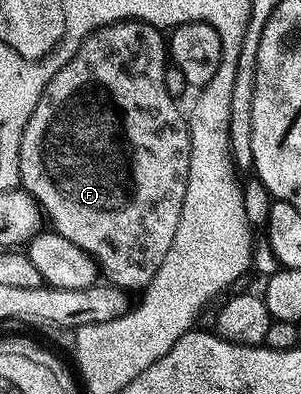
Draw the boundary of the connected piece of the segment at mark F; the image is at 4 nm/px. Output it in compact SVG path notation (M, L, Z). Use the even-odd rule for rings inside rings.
M117 21L114 25L89 34L77 46L73 58L49 80L31 119L21 131L21 180L20 188L30 193L41 206L42 214L59 235L71 239L83 251L96 257L100 272L107 276L108 284L126 291L144 290L149 280L157 273L163 255L173 242L177 224L181 218L181 204L185 198L185 177L189 174L189 131L186 118L177 110L169 85L165 82L165 61L167 65L167 37L157 26L146 21Z

